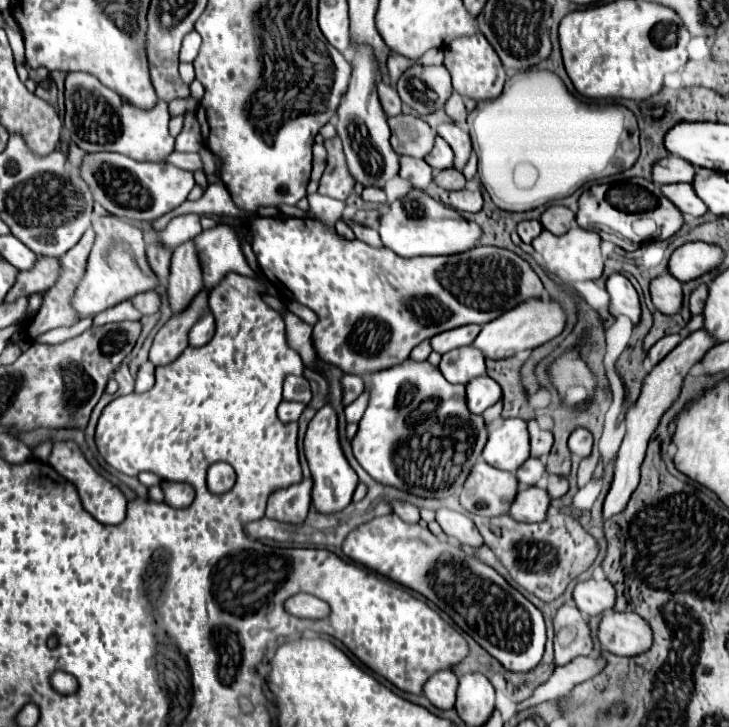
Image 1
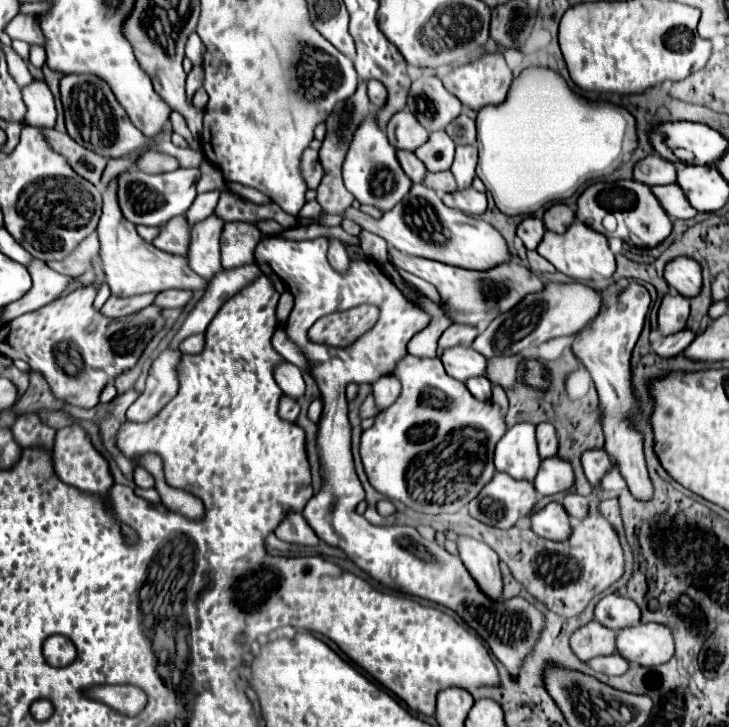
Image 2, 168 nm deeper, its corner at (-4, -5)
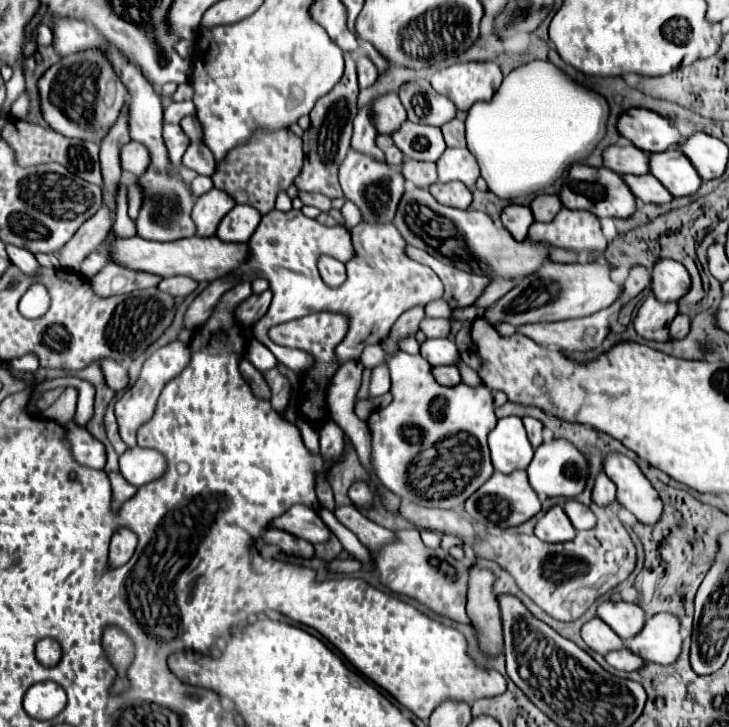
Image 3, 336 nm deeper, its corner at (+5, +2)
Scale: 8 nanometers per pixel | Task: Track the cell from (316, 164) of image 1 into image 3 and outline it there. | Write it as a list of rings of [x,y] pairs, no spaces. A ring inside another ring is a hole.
[[[279,129],[273,133],[253,133],[249,145],[233,149],[225,161],[217,163],[213,173],[213,183],[217,189],[225,189],[237,203],[251,205],[261,211],[261,215],[273,209],[279,191],[285,191],[301,173],[303,167],[303,143],[291,129]]]

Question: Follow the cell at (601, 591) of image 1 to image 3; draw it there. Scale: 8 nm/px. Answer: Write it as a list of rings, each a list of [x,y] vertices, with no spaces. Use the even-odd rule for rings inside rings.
[[[605,601],[599,605],[597,613],[623,641],[631,641],[631,637],[641,633],[647,621],[645,611],[639,605],[625,601]]]

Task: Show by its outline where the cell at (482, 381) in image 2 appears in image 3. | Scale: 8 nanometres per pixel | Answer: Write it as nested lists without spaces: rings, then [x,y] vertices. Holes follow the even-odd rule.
[[[449,365],[449,367],[433,367],[433,377],[435,377],[437,383],[447,385],[447,387],[453,387],[453,385],[461,383],[459,371],[453,365]]]

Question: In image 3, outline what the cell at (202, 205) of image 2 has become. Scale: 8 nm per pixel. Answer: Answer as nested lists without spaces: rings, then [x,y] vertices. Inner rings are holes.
[[[197,175],[197,177],[193,179],[193,183],[191,183],[191,191],[193,191],[193,195],[195,195],[195,197],[199,197],[199,195],[207,193],[211,187],[213,187],[211,177],[203,177],[203,175]]]

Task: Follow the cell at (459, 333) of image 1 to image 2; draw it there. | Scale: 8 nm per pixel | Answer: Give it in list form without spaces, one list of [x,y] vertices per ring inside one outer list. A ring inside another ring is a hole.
[[[452,324],[438,340],[438,346],[442,350],[452,348],[452,346],[470,346],[474,342],[474,338],[478,336],[478,328],[474,326],[466,326],[466,324]]]

